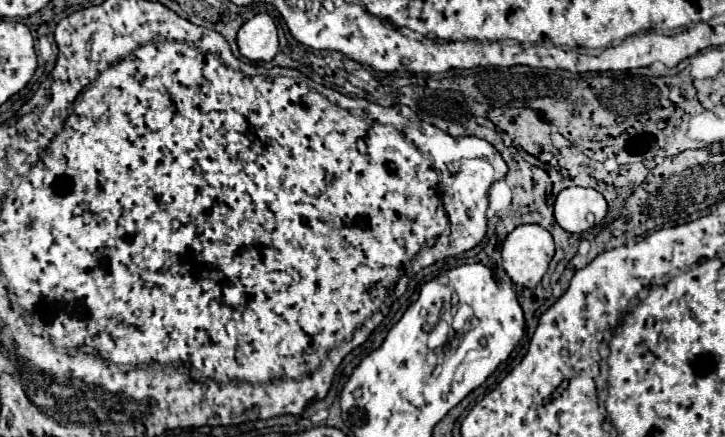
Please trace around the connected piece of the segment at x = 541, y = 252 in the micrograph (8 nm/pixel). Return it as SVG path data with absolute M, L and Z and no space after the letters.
M538 224L514 228L502 244L502 266L514 284L534 288L554 256L552 234Z

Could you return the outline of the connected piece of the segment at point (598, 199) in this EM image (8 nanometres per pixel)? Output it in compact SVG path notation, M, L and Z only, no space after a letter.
M566 188L554 204L556 222L570 234L580 234L600 224L606 216L606 200L592 188Z

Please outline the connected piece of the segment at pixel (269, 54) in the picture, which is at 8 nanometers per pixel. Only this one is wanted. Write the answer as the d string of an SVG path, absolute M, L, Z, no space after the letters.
M256 14L238 30L240 54L252 62L270 62L278 54L278 30L268 14Z

